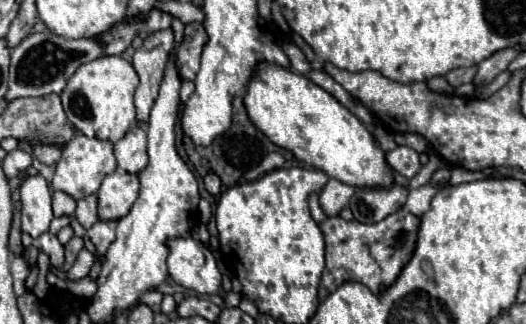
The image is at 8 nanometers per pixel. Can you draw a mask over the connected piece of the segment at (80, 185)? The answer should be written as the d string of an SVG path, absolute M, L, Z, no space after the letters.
M78 134L64 150L62 156L56 164L54 178L50 182L52 190L66 192L74 200L80 200L84 196L96 194L98 186L102 184L102 178L112 174L116 170L116 158L114 158L114 144L108 140L98 140L98 138L88 138L84 134Z

